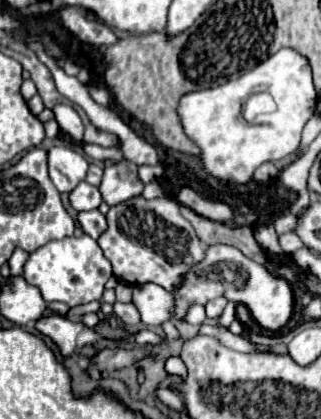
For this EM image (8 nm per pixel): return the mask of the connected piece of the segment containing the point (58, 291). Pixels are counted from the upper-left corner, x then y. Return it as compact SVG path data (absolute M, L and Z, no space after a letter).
M83 234L81 238L69 236L63 240L53 240L45 244L43 248L35 250L27 264L23 278L31 284L37 286L43 300L49 302L65 302L67 306L77 306L77 304L87 304L91 300L101 300L105 282L113 276L111 272L111 262L103 256L97 240L89 238Z

